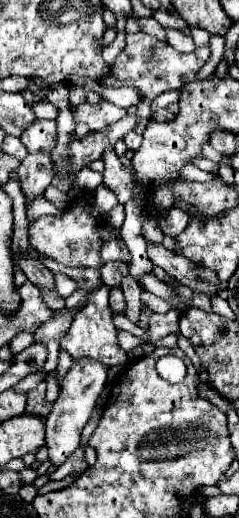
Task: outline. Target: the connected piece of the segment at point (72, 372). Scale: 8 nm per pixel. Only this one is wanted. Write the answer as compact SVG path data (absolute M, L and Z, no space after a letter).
M84 356L84 358L76 358L72 368L62 378L60 396L54 402L52 412L46 418L46 444L48 444L48 454L50 454L50 460L54 466L62 464L66 460L66 456L70 456L78 448L80 432L82 432L84 424L90 420L96 398L106 385L107 374L106 364Z

